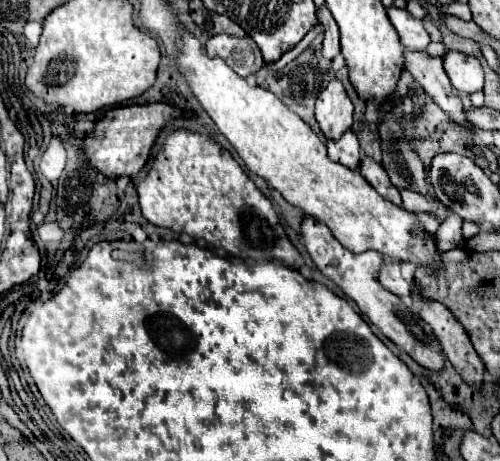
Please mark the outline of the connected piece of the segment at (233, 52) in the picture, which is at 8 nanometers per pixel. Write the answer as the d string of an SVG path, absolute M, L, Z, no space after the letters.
M228 34L212 36L206 42L206 52L210 58L214 56L222 58L242 78L256 74L264 66L260 48L256 48L256 42L250 36L244 36L244 38L236 38Z

